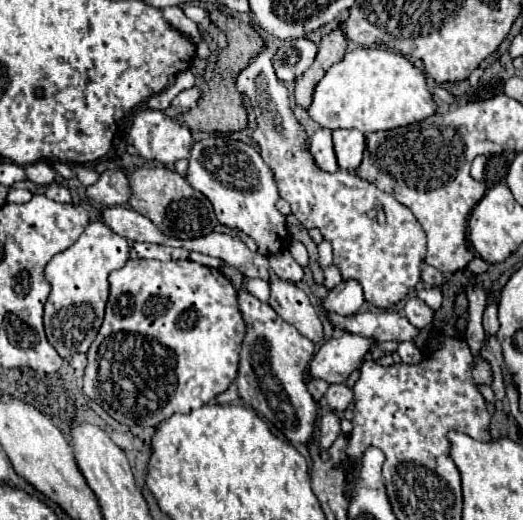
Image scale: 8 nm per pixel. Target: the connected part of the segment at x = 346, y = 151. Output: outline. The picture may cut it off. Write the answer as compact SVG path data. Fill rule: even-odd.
M338 130L334 136L334 152L338 156L338 166L344 170L356 170L362 164L366 150L366 136L358 130Z

